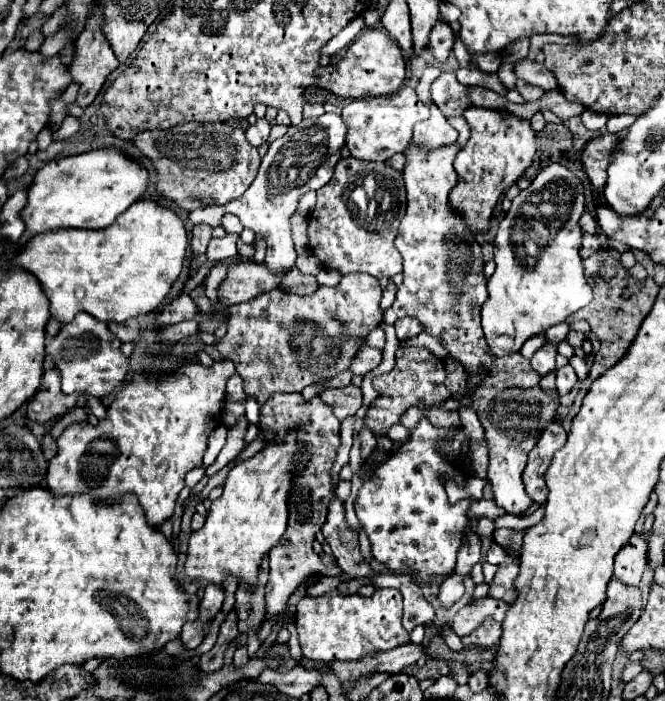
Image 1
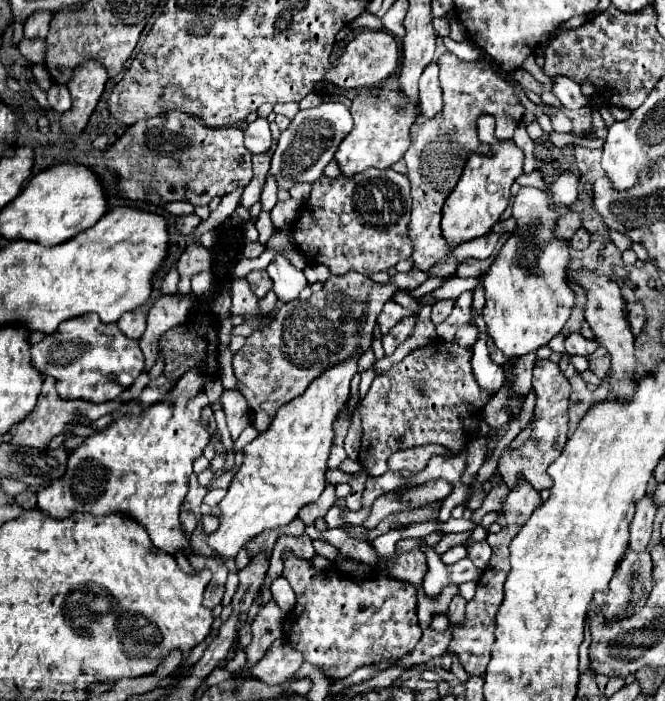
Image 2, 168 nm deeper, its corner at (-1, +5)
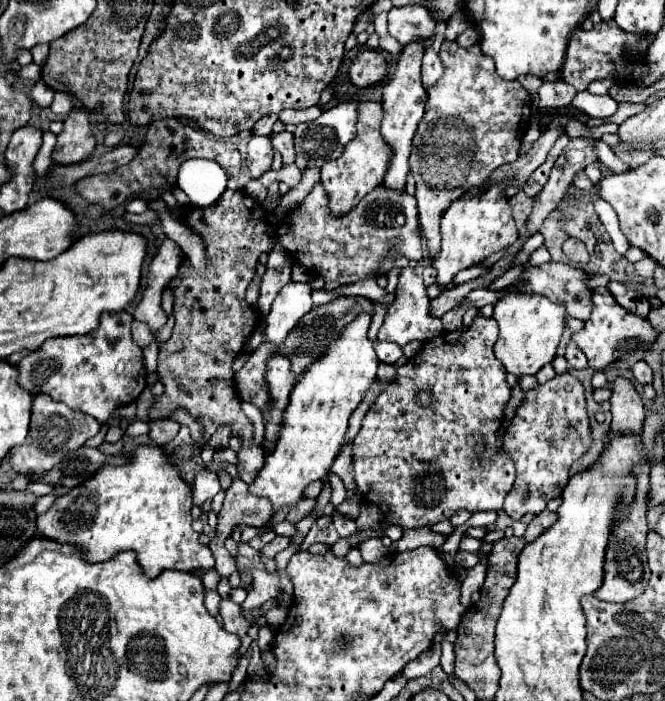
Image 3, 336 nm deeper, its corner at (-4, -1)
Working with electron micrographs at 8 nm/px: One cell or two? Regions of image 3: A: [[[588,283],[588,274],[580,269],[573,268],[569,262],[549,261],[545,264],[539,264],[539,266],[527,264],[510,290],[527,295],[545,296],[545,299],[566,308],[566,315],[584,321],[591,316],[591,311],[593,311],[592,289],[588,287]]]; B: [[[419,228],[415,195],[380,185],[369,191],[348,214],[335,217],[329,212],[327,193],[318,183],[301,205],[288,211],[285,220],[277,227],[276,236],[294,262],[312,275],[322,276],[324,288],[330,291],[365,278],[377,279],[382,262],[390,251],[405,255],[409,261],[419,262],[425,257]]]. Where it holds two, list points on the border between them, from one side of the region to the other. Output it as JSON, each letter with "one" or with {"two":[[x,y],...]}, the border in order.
{"A":"one","B":"one"}

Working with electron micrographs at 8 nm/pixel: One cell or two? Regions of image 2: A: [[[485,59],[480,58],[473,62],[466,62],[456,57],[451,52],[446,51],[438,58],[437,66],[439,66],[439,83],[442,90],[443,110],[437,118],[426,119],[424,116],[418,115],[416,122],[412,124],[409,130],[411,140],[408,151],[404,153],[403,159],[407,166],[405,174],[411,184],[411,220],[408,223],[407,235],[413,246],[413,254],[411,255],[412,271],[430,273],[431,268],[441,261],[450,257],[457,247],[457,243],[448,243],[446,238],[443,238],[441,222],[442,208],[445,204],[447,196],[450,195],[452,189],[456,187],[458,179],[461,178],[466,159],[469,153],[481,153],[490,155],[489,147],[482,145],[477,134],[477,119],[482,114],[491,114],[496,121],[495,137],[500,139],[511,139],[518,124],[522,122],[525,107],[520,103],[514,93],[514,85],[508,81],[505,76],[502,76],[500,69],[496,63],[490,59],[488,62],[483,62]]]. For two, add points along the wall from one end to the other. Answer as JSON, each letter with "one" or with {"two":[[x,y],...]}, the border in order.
{"A":"one"}

